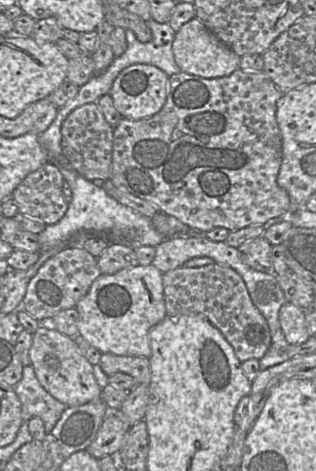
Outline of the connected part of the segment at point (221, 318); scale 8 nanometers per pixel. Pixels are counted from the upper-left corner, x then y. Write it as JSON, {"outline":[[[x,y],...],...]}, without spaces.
{"outline":[[[213,263],[202,267],[179,267],[162,275],[167,317],[203,315],[216,327],[242,363],[261,359],[271,345],[271,333],[264,316],[253,304],[242,277],[233,269]]]}

